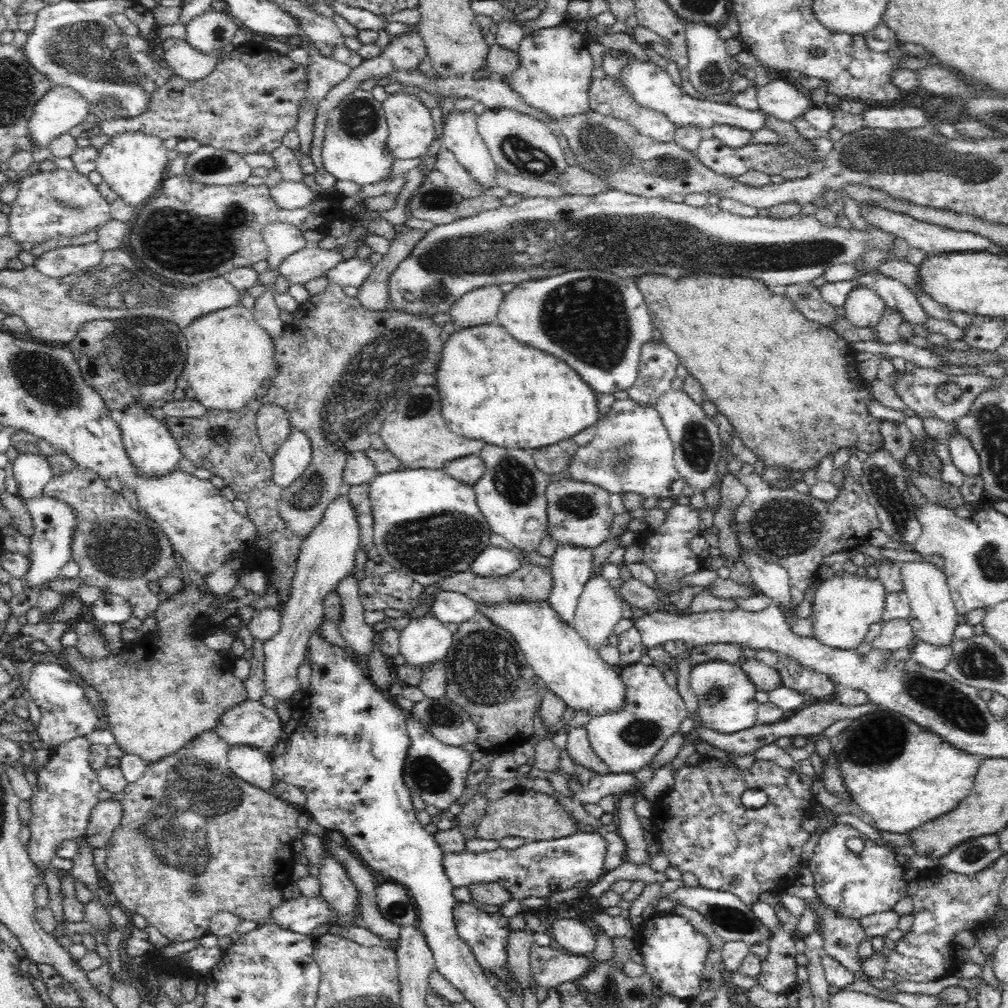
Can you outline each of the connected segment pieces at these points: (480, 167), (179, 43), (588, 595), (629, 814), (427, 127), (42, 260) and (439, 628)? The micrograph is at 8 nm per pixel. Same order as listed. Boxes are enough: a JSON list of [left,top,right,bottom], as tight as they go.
[[443,109,497,194],[161,38,221,83],[571,574,622,651],[616,793,650,864],[381,89,435,160],[35,242,103,278],[399,616,452,669]]

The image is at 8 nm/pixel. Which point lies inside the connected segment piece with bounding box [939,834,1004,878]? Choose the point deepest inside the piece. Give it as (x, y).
(970, 857)

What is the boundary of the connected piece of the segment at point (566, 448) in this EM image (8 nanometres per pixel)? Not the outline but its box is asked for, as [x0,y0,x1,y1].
[531,439,578,476]

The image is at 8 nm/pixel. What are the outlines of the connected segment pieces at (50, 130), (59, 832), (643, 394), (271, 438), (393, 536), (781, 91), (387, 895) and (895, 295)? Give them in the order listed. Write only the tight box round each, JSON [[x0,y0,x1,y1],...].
[[27,86,90,148],[25,737,103,871],[626,340,680,406],[255,403,293,458],[367,467,491,587],[757,80,813,122],[375,880,417,927],[853,270,928,328]]

